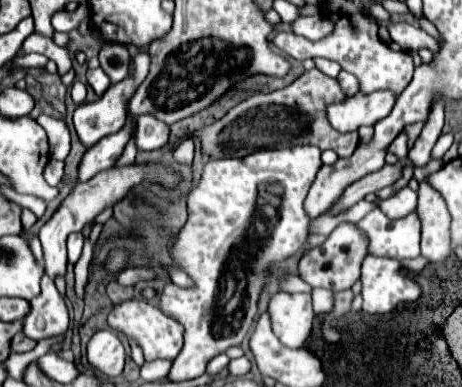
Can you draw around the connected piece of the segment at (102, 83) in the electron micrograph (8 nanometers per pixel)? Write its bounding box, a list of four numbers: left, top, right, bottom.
[87,68,109,96]

